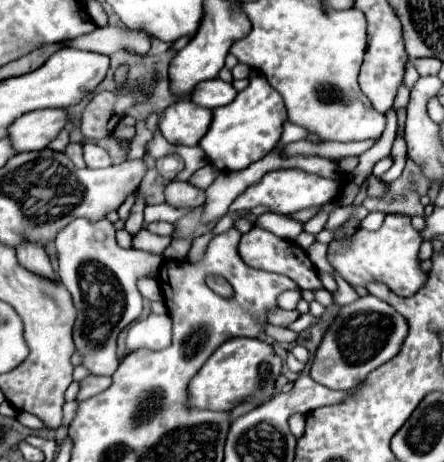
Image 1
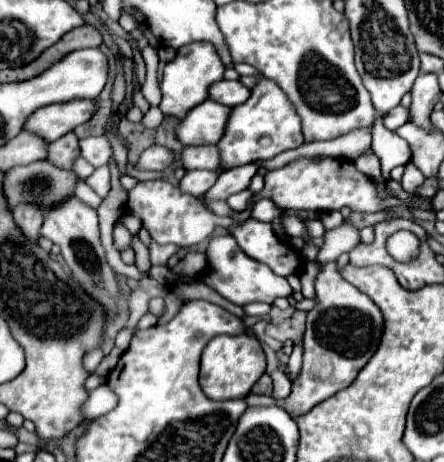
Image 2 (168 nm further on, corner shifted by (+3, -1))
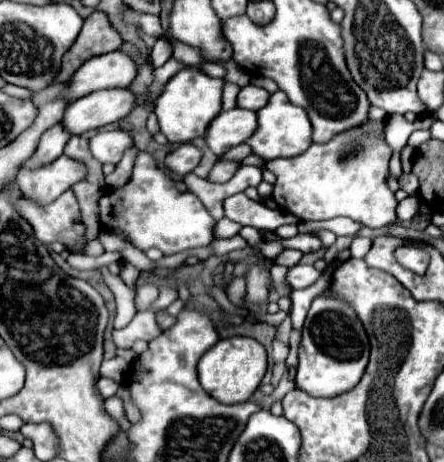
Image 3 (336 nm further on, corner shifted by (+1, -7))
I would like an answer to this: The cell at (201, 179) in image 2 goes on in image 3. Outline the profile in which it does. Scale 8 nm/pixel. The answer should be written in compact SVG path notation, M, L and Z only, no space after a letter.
M221 159L221 161L215 163L215 167L211 169L207 179L213 181L213 183L225 183L225 181L229 181L235 175L235 171L239 167L241 167L241 161L239 163L227 163L227 159Z

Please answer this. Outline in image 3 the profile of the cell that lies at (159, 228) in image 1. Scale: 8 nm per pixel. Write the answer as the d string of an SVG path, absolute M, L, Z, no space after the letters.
M137 151L131 179L123 187L109 189L101 195L99 219L101 225L109 225L111 231L125 233L131 245L139 251L157 247L165 255L207 247L213 241L215 227L215 219L207 213L199 197L193 193L181 193L169 173L157 165L151 153L145 151Z

